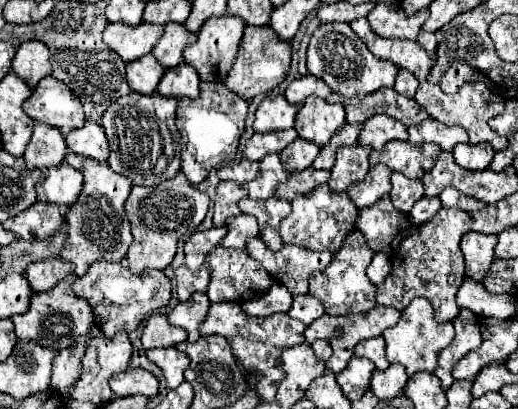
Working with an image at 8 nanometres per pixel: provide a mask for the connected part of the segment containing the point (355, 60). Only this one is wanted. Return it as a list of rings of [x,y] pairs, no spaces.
[[[328,22],[320,24],[308,44],[308,72],[316,78],[322,78],[332,92],[340,96],[372,94],[382,86],[394,86],[398,66],[376,58],[366,44],[356,36],[356,32],[346,22]]]

